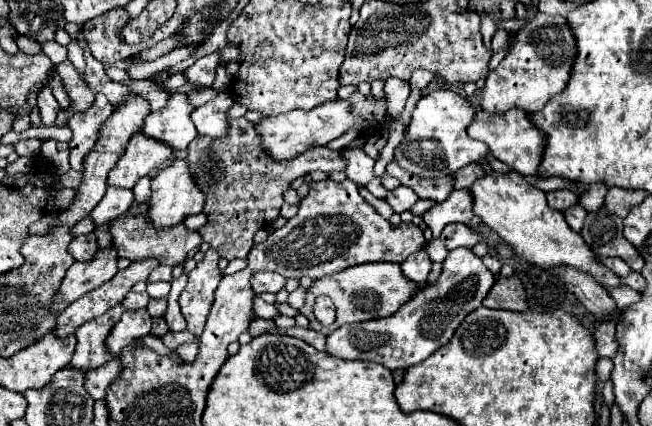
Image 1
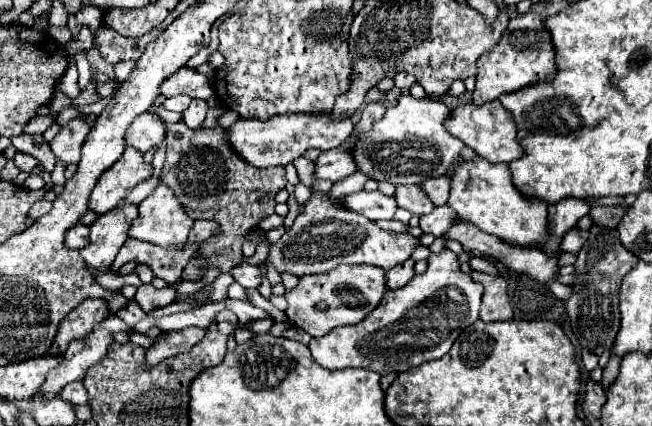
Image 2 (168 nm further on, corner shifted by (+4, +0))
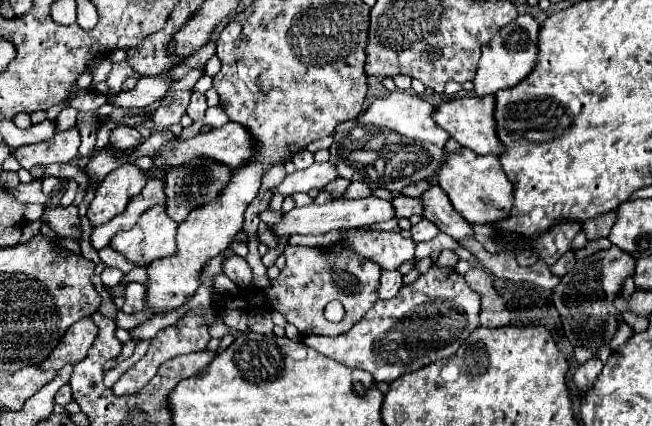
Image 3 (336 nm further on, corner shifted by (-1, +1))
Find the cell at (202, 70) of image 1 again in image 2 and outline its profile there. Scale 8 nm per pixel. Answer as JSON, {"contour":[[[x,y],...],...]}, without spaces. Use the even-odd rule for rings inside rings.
{"contour":[[[179,68],[173,76],[169,76],[161,86],[159,92],[163,96],[179,96],[179,94],[187,94],[191,98],[201,98],[207,100],[211,96],[215,96],[215,88],[213,88],[213,80],[209,76],[203,76],[199,72],[195,72],[193,68]]]}

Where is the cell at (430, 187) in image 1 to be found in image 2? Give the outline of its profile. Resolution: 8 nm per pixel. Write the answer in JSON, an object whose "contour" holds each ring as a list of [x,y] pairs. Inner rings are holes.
{"contour":[[[399,186],[395,190],[395,200],[399,208],[405,208],[413,214],[427,214],[431,212],[435,206],[431,204],[431,200],[427,198],[425,192],[421,192],[419,186]]]}

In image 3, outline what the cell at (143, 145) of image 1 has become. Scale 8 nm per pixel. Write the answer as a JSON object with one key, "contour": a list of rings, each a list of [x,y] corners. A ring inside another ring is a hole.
{"contour":[[[122,163],[118,169],[110,171],[106,179],[98,185],[96,197],[92,199],[86,217],[92,225],[102,225],[110,221],[114,215],[126,209],[128,201],[138,195],[146,185],[146,171],[136,167],[134,163]]]}

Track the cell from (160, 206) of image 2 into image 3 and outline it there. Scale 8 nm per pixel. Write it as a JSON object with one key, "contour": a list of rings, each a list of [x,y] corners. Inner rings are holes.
{"contour":[[[164,205],[152,207],[148,209],[140,221],[136,223],[136,227],[132,227],[130,231],[120,231],[116,237],[112,237],[112,247],[116,251],[120,251],[124,257],[128,257],[130,261],[134,261],[136,265],[148,265],[154,259],[162,259],[162,257],[170,257],[176,253],[176,227],[178,223],[172,221],[166,211]]]}

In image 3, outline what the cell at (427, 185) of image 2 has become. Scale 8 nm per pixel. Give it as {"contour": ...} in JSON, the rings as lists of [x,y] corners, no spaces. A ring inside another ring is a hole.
{"contour":[[[418,181],[418,183],[414,183],[414,185],[404,187],[402,193],[404,193],[404,195],[410,195],[410,197],[422,197],[424,191],[428,189],[428,185],[430,185],[430,181]]]}

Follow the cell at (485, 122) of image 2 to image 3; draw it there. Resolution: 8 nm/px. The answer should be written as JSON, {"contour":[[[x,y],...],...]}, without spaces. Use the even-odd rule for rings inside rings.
{"contour":[[[472,95],[472,97],[458,97],[452,101],[446,101],[442,105],[436,107],[436,115],[434,121],[452,135],[452,139],[456,139],[460,145],[472,149],[478,155],[502,155],[504,153],[504,145],[498,141],[496,135],[496,121],[494,121],[494,109],[496,109],[496,99],[494,95]]]}

